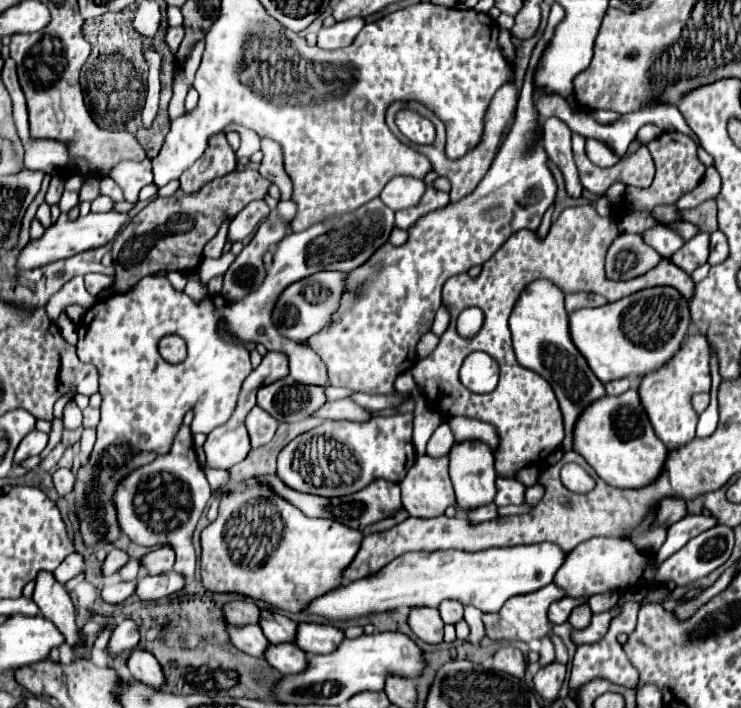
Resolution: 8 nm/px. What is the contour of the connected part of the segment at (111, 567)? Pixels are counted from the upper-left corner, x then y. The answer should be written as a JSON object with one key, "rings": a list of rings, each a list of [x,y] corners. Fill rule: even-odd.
{"rings":[[[112,549],[110,553],[108,553],[108,557],[104,559],[104,563],[102,563],[102,575],[104,577],[110,577],[110,575],[114,575],[124,563],[128,561],[128,555],[126,555],[126,551],[120,551],[120,549]]]}

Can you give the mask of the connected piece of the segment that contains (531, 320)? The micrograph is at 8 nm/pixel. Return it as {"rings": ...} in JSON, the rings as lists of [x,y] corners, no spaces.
{"rings":[[[546,279],[532,281],[532,285],[528,285],[520,293],[520,299],[516,301],[512,309],[510,331],[512,331],[518,363],[542,375],[554,389],[562,415],[564,415],[566,437],[562,441],[562,449],[570,451],[574,447],[574,425],[578,417],[586,411],[586,407],[602,399],[606,395],[606,389],[598,381],[598,377],[592,373],[584,355],[572,343],[570,327],[568,327],[568,313],[564,309],[564,293]]]}

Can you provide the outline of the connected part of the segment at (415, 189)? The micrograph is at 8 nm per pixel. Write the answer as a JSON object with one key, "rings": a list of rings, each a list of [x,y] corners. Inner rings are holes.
{"rings":[[[394,177],[381,191],[380,198],[383,203],[394,212],[404,209],[405,206],[414,206],[424,197],[426,183],[416,177]]]}

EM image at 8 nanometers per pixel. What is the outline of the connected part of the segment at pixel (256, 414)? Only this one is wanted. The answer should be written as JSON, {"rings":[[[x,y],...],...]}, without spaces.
{"rings":[[[258,405],[252,407],[252,411],[246,417],[246,429],[248,429],[248,435],[250,435],[252,449],[266,445],[274,437],[276,427],[278,427],[278,421],[274,421],[274,417],[270,417]]]}

